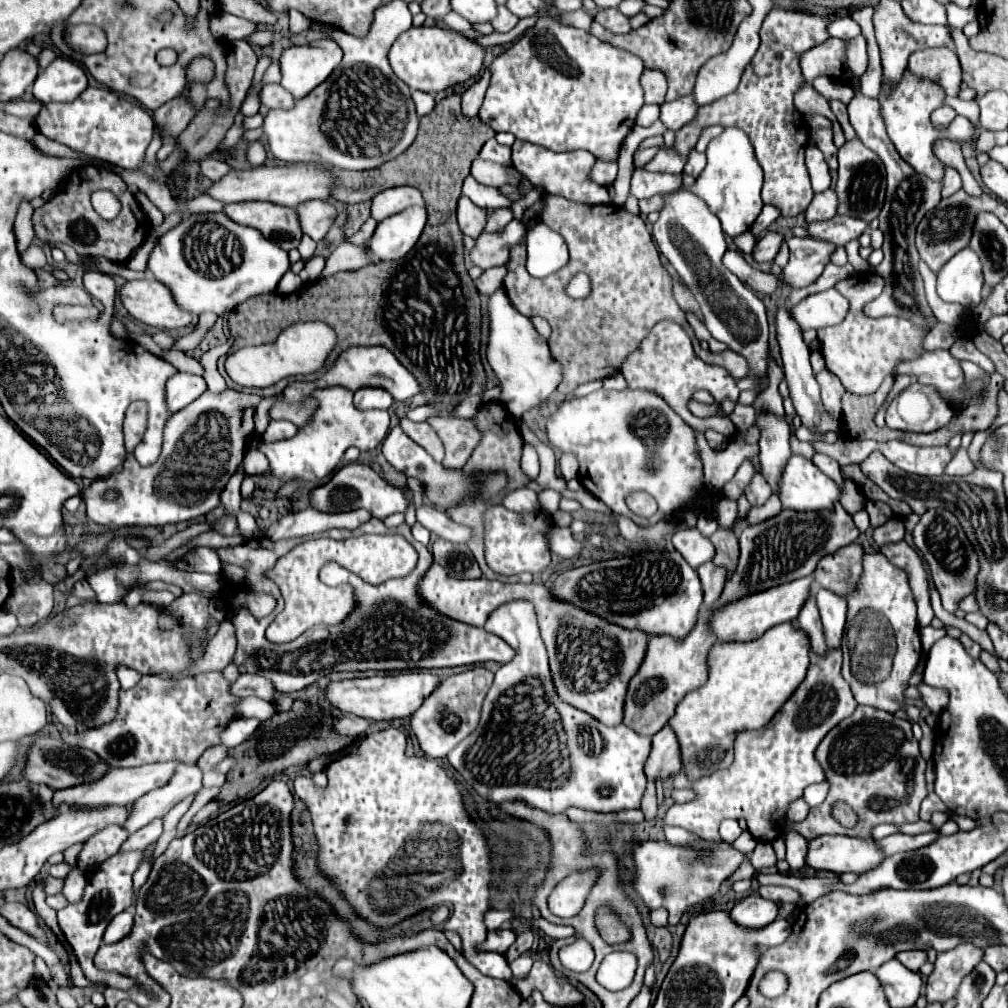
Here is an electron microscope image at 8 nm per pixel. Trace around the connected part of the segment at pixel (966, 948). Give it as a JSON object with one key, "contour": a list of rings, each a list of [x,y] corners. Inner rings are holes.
{"contour":[[[961,943],[951,951],[939,953],[935,961],[935,969],[927,979],[927,1001],[929,1003],[945,1003],[955,997],[961,979],[973,971],[977,963],[981,963],[981,951],[973,945]]]}

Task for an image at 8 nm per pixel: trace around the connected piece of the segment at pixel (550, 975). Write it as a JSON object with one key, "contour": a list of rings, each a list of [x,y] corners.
{"contour":[[[535,963],[527,979],[511,979],[511,983],[523,999],[527,999],[533,989],[539,989],[543,999],[553,1007],[581,1007],[581,1003],[585,1003],[583,995],[547,963]]]}

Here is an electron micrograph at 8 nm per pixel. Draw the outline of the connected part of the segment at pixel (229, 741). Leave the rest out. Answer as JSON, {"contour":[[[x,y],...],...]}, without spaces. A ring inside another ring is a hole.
{"contour":[[[233,719],[221,733],[221,745],[233,749],[241,745],[259,727],[257,719]]]}

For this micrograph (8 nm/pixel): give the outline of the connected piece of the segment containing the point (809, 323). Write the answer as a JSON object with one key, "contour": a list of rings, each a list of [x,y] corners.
{"contour":[[[827,289],[823,293],[809,295],[799,305],[795,305],[793,319],[797,319],[801,331],[821,329],[841,323],[847,315],[847,309],[849,303],[843,299],[843,295],[835,289]]]}

